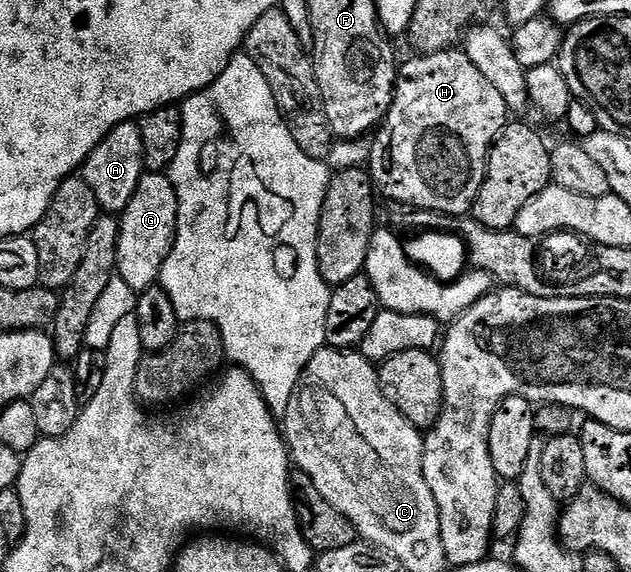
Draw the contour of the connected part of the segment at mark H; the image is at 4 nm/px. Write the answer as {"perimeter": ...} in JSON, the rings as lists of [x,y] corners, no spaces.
{"perimeter":[[[459,48],[416,55],[413,61],[399,66],[396,92],[392,95],[386,124],[372,141],[372,184],[390,200],[409,205],[409,210],[438,213],[449,219],[463,218],[473,212],[488,170],[492,144],[509,121],[506,100]]]}

